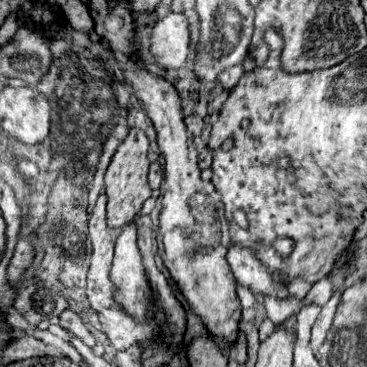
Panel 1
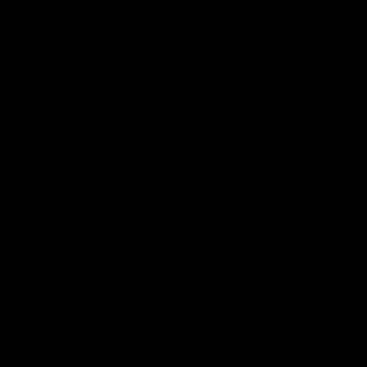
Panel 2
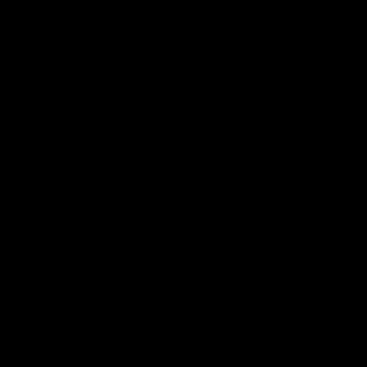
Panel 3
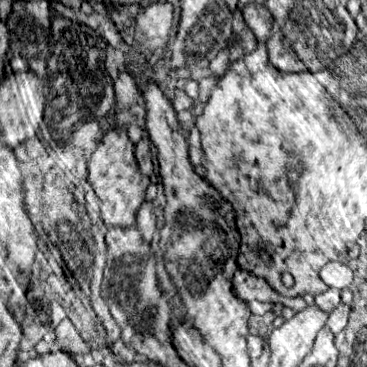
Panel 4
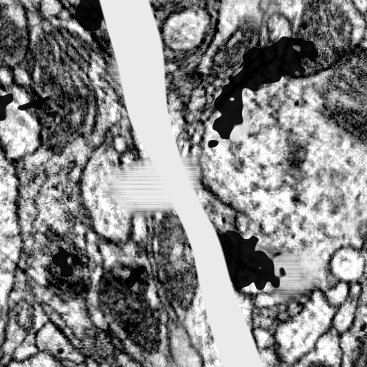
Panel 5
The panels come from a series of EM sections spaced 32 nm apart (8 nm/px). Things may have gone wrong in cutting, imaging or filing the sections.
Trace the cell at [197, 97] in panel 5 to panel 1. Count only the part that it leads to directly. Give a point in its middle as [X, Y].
[194, 124]

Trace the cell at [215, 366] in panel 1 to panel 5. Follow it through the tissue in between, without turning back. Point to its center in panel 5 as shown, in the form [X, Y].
[180, 343]

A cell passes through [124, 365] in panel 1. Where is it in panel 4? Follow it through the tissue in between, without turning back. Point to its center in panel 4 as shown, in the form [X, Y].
[125, 355]

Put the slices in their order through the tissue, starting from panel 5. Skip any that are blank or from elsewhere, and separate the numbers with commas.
5, 4, 1

